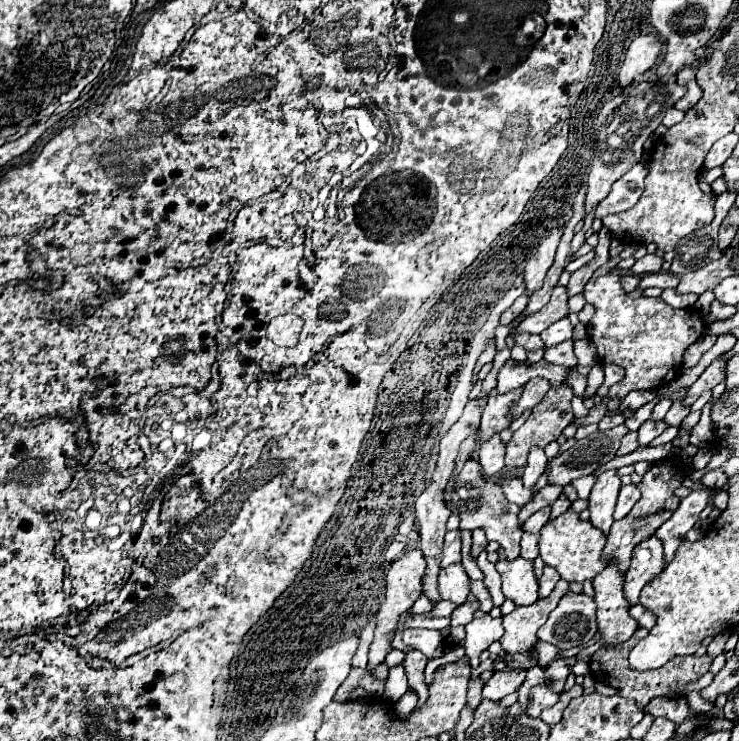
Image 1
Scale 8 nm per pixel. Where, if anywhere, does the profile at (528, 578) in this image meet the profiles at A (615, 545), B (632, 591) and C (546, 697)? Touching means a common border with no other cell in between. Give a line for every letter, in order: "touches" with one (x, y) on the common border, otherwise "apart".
A: apart
B: apart
C: apart

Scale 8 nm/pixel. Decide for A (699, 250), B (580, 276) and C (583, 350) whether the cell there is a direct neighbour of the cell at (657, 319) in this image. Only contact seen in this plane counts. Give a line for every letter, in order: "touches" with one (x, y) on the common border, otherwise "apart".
A: apart
B: touches (586, 283)
C: touches (595, 347)

